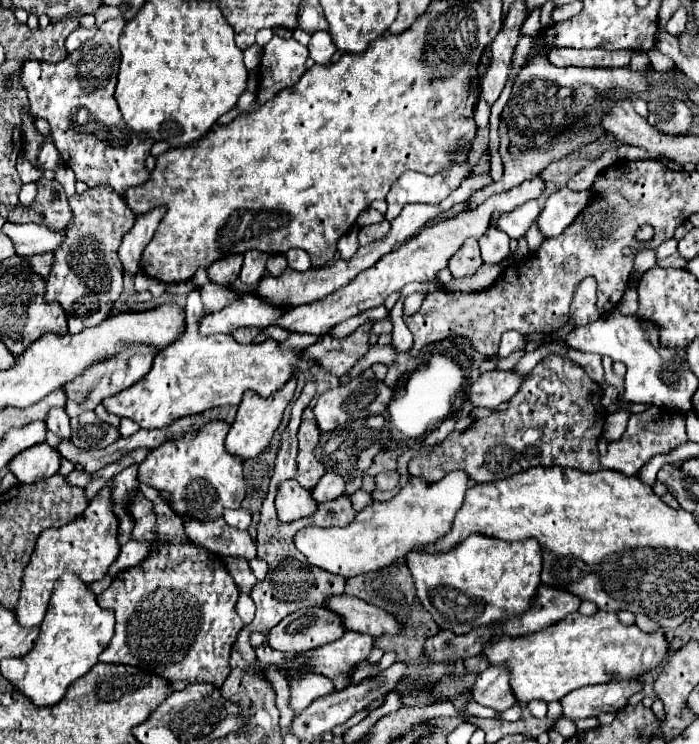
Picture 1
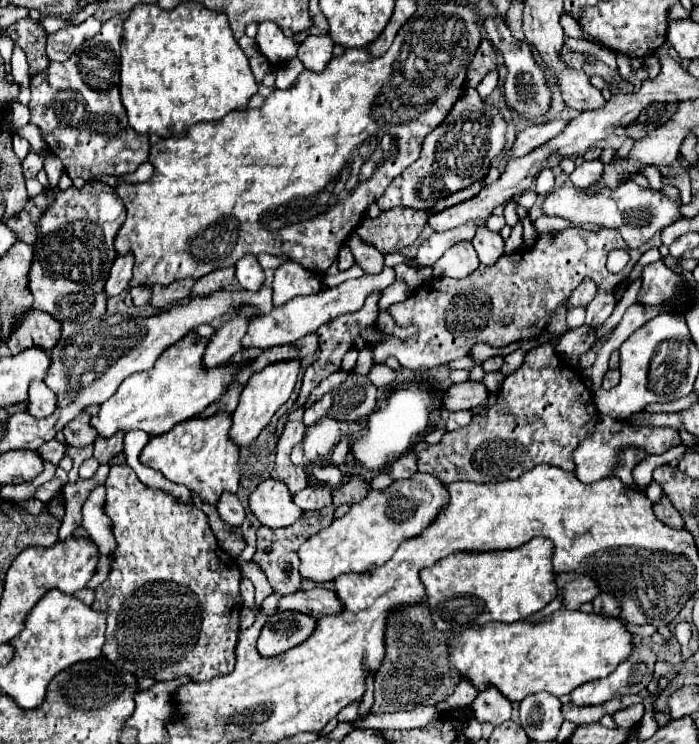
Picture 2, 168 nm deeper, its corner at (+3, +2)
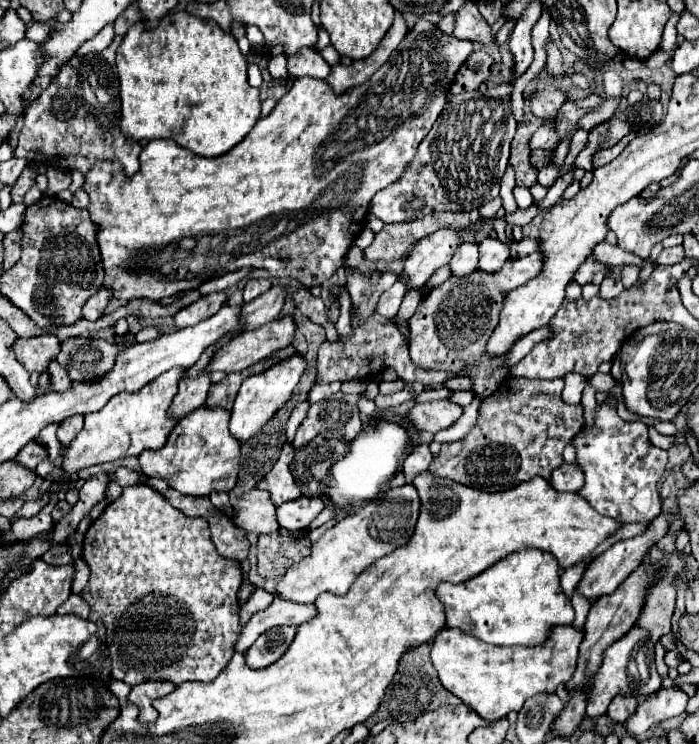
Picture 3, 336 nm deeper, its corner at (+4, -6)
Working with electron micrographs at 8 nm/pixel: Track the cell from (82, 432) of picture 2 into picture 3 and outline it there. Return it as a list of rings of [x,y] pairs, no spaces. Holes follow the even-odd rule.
[[[72,415],[72,417],[68,417],[68,419],[62,421],[60,427],[58,427],[58,441],[60,441],[64,447],[68,447],[68,445],[74,441],[74,437],[80,433],[82,425],[84,425],[84,417],[82,417],[82,415]]]

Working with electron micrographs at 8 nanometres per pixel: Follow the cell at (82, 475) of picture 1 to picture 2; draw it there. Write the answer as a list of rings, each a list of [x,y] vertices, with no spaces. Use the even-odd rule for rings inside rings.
[[[51,479],[51,481],[47,481],[47,483],[43,483],[37,491],[35,491],[35,499],[39,499],[39,501],[43,501],[43,503],[47,503],[57,491],[61,491],[63,489],[63,485],[61,485],[61,481],[59,479]]]

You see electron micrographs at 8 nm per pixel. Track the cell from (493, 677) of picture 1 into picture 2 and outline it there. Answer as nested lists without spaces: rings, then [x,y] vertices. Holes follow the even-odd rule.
[[[491,687],[479,693],[471,707],[479,723],[501,725],[511,717],[511,701],[507,701],[497,689],[491,689]]]

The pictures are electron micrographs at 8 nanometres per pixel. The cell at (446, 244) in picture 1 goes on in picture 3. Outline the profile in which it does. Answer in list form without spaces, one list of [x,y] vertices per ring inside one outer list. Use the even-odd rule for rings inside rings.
[[[284,315],[282,319],[270,321],[256,331],[242,333],[234,337],[228,345],[224,345],[212,359],[210,371],[242,371],[266,357],[274,351],[292,345],[294,331],[298,323],[292,315]]]

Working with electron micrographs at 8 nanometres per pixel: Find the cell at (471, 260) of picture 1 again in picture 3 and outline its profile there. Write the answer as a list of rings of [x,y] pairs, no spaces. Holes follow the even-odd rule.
[[[460,245],[448,265],[452,269],[452,277],[468,277],[478,269],[478,245]]]

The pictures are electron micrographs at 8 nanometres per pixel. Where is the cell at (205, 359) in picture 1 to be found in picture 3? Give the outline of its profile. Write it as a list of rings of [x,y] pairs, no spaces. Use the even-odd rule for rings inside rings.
[[[172,369],[168,373],[162,373],[160,377],[144,385],[140,391],[118,393],[106,403],[106,407],[88,413],[84,417],[84,429],[78,433],[72,445],[66,447],[64,463],[62,463],[64,471],[76,473],[82,467],[110,463],[122,457],[138,457],[144,449],[162,449],[168,441],[168,435],[180,421],[178,417],[172,417],[168,413],[176,397],[180,371],[182,369]]]

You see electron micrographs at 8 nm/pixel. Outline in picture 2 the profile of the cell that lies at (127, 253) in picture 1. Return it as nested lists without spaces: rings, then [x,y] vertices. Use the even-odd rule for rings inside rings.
[[[131,255],[117,257],[111,271],[109,271],[109,279],[105,281],[107,299],[121,295],[127,289],[127,283],[129,283],[131,275],[133,275],[133,257]]]

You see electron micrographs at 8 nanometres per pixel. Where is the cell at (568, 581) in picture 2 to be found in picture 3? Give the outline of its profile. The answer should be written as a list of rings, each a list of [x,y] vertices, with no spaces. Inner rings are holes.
[[[660,513],[656,519],[652,519],[652,525],[648,527],[648,531],[646,531],[644,535],[638,535],[638,537],[632,537],[632,539],[624,539],[624,541],[614,543],[610,549],[606,549],[600,557],[596,557],[596,559],[586,567],[586,571],[584,571],[584,575],[582,575],[582,579],[580,579],[580,583],[576,585],[576,591],[578,591],[580,595],[584,595],[588,601],[596,601],[596,599],[602,597],[602,595],[614,593],[616,587],[618,587],[634,569],[638,569],[638,565],[640,565],[642,557],[646,555],[648,547],[654,545],[656,541],[660,541],[662,535],[668,531],[668,527],[670,527],[670,515]]]

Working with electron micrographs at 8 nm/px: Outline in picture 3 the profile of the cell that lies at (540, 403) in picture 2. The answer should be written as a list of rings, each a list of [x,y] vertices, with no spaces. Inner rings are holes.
[[[508,377],[490,397],[486,397],[480,405],[478,421],[474,429],[460,441],[454,443],[442,443],[440,453],[432,459],[428,471],[434,477],[450,479],[462,485],[470,485],[480,491],[506,491],[514,485],[528,481],[536,475],[548,479],[554,471],[556,463],[554,459],[562,459],[562,449],[574,439],[574,435],[582,429],[584,417],[582,417],[582,405],[568,405],[562,401],[562,381],[542,381],[542,379],[526,379],[526,377]]]

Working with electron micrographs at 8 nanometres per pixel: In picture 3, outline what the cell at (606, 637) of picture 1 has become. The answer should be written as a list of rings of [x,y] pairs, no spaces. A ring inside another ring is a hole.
[[[556,625],[548,631],[544,645],[498,647],[466,635],[460,629],[444,629],[432,639],[432,663],[442,685],[478,711],[486,721],[496,721],[510,711],[520,711],[528,697],[556,693],[560,683],[568,683],[578,661],[578,647],[584,631],[574,625]]]

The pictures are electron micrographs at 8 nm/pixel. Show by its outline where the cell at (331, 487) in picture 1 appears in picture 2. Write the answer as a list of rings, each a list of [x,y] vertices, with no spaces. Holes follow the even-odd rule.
[[[307,487],[299,493],[295,493],[293,501],[301,511],[323,509],[331,503],[331,491],[327,487]]]

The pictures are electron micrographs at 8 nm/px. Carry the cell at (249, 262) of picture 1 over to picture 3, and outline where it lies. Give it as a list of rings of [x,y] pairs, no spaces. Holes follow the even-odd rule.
[[[248,279],[246,287],[244,287],[244,301],[252,301],[258,295],[266,293],[270,289],[270,281],[268,279]]]

